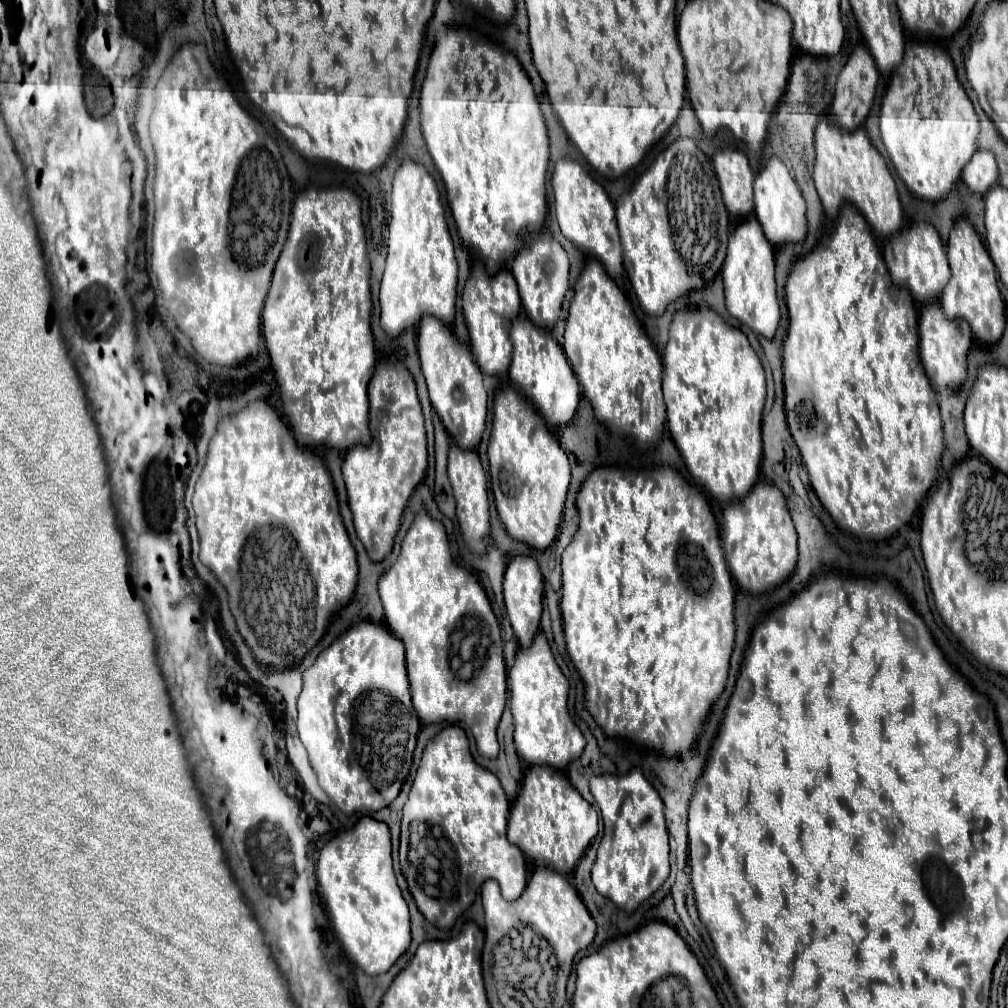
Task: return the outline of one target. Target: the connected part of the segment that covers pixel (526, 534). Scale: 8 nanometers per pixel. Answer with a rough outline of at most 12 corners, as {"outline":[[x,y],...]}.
{"outline":[[495,394],[489,466],[507,532],[545,550],[571,468],[533,402]]}

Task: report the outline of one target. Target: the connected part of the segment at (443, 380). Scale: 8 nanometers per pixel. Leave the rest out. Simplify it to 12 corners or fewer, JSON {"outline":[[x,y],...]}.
{"outline":[[421,318],[429,398],[461,448],[487,420],[483,374],[453,330]]}

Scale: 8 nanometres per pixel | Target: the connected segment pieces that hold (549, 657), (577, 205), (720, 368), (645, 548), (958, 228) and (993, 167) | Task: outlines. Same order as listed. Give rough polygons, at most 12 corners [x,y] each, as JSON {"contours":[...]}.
{"contours":[[[543,632],[507,674],[517,754],[565,768],[585,738]],[[575,160],[553,172],[563,236],[624,272],[615,208]],[[711,308],[675,312],[667,424],[719,502],[759,476],[765,370]],[[595,468],[561,554],[609,736],[669,756],[721,696],[735,590],[677,470]],[[973,224],[947,242],[949,320],[995,344],[1005,328],[997,274]],[[977,150],[963,168],[965,184],[985,194],[997,182],[991,150]]]}

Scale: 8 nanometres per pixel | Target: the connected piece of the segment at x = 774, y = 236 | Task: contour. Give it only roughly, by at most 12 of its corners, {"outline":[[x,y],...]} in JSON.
{"outline":[[771,156],[755,178],[755,214],[775,246],[805,238],[805,200]]}

